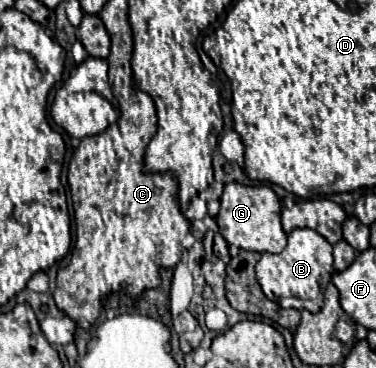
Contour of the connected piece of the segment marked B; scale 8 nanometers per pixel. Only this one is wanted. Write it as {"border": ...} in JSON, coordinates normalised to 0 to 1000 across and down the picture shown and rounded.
{"border":[[[798,617],[766,633],[766,666],[750,688],[697,688],[691,709],[681,715],[681,747],[702,802],[745,834],[840,851],[862,829],[862,780],[878,769],[878,747],[888,736],[883,715],[883,666],[867,660],[867,649],[856,649],[856,639],[840,628]]]}

